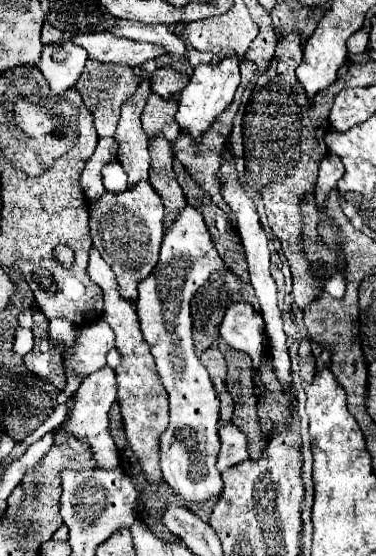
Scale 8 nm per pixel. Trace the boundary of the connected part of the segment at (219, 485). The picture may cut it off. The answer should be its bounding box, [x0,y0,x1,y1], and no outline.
[135,204,241,503]

